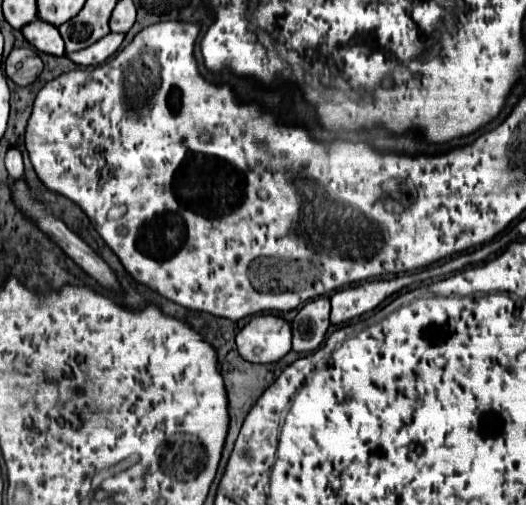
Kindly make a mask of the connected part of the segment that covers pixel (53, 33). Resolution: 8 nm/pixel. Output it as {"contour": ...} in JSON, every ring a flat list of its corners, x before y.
{"contour":[[36,19,36,21,22,27,22,35,26,37,26,41,30,45,34,45,42,53,64,55,64,41,62,41,58,29,50,23]]}

